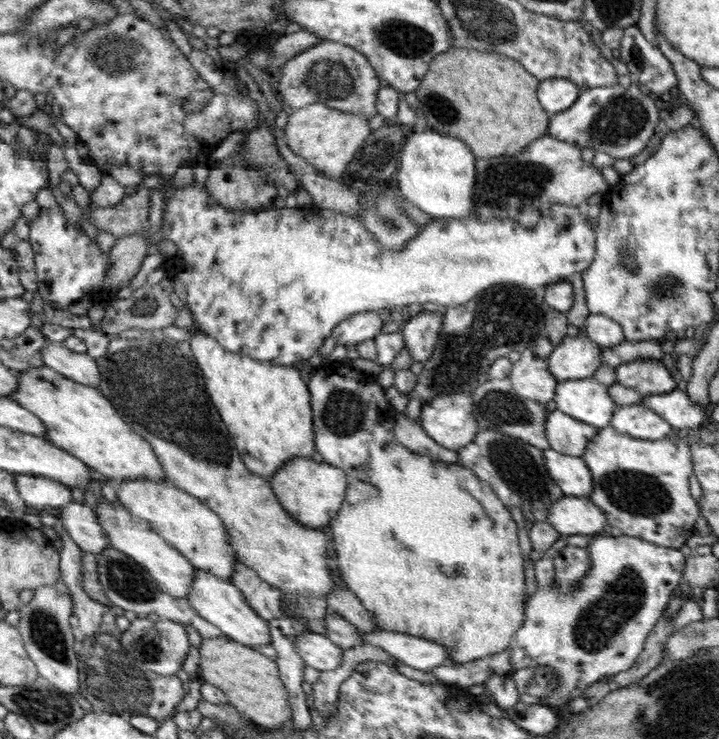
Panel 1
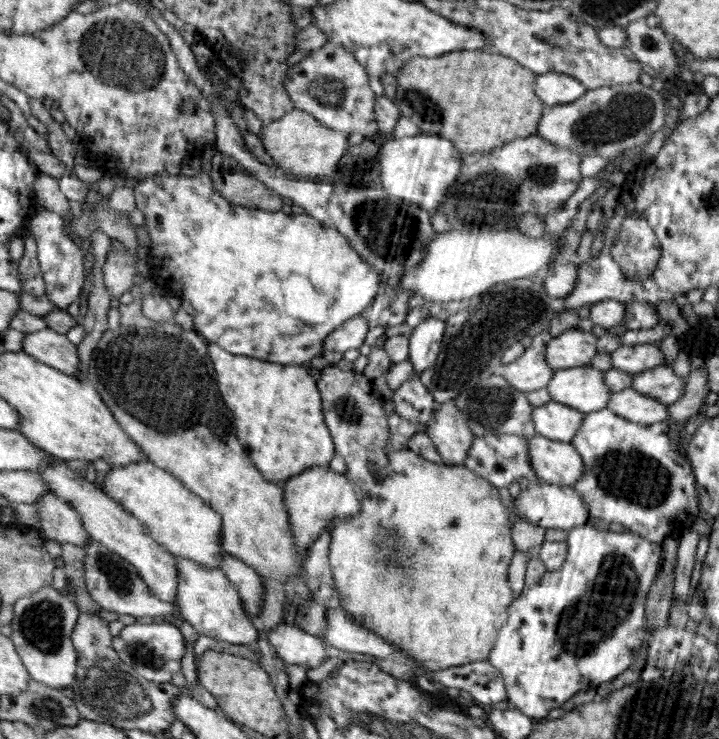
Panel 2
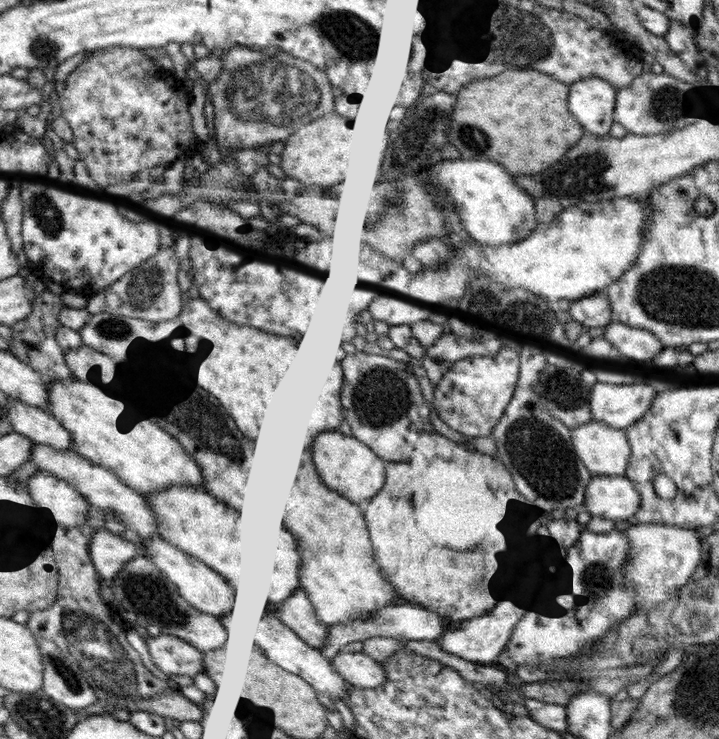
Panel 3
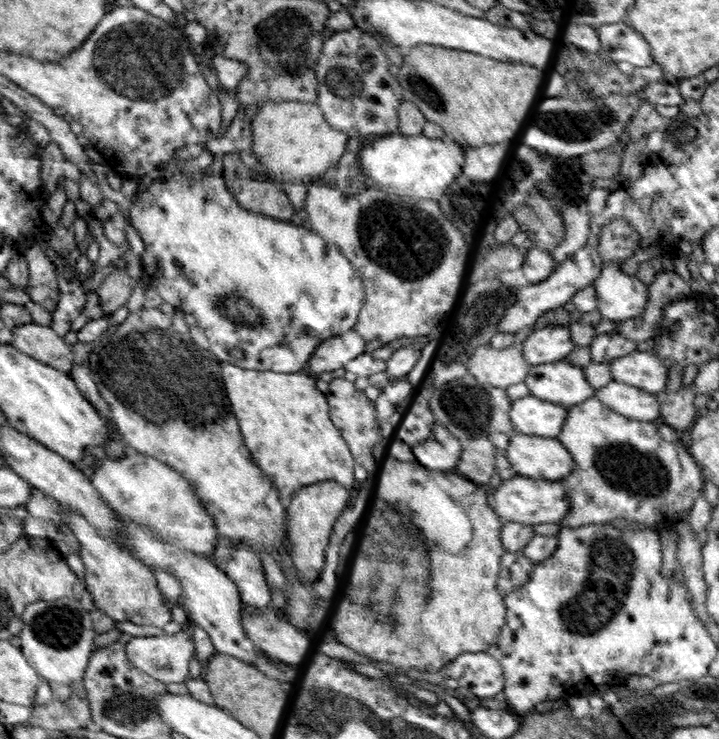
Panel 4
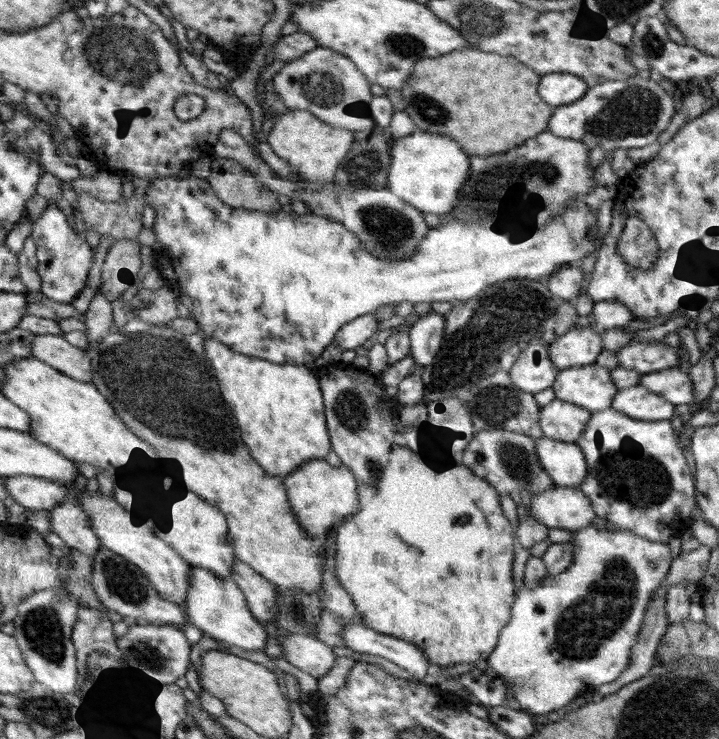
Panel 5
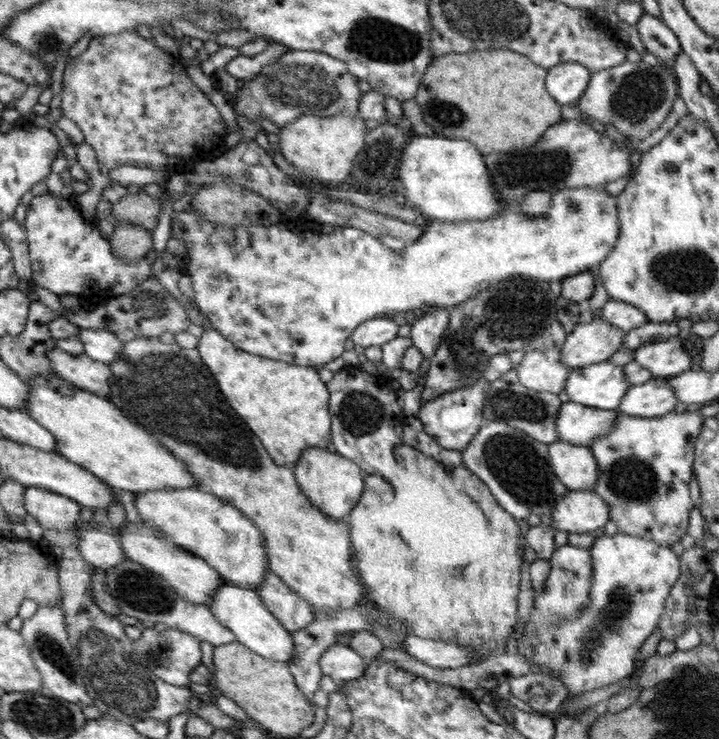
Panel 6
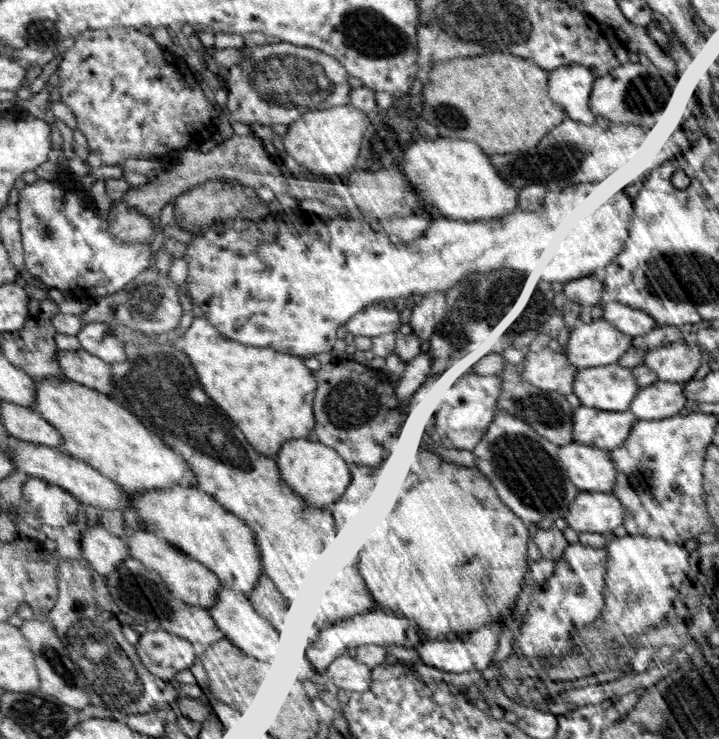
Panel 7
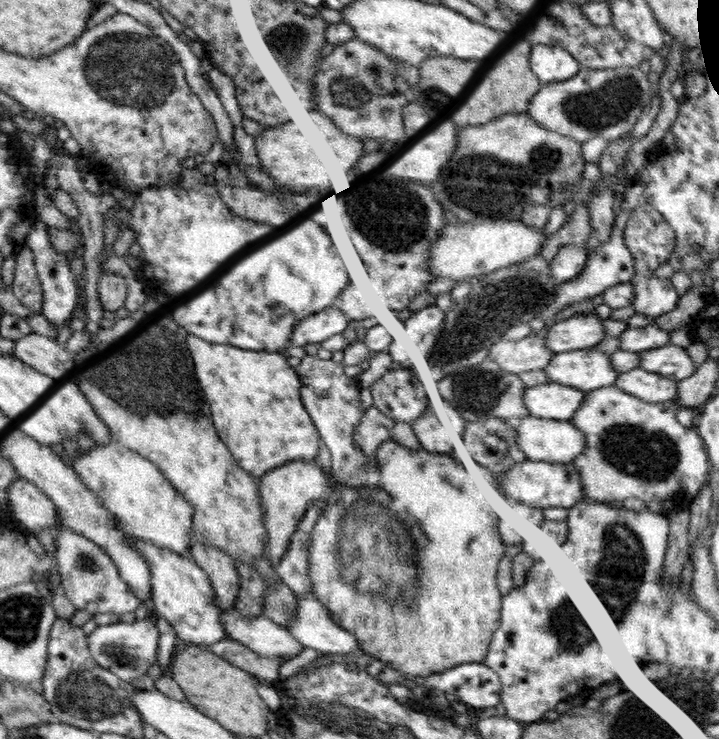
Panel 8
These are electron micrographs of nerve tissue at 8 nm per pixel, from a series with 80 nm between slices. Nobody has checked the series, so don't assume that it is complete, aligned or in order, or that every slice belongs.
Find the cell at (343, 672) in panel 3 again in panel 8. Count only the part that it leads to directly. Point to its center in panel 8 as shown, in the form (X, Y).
(261, 635)

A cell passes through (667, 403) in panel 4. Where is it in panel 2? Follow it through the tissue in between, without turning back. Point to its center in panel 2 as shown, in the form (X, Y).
(697, 391)

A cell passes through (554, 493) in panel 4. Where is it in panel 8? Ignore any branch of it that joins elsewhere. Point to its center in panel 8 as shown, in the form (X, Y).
(546, 486)

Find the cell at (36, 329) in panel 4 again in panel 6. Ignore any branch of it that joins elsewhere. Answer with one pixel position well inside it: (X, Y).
(94, 377)

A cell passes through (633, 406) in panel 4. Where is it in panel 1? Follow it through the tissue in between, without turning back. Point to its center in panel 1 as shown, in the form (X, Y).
(639, 421)

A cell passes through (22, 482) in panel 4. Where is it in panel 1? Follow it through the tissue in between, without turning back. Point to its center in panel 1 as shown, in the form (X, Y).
(42, 494)

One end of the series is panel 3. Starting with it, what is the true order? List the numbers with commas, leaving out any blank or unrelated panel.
3, 7, 6, 1, 5, 2, 8, 4

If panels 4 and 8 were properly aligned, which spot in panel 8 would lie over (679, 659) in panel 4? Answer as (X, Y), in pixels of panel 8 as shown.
(694, 650)

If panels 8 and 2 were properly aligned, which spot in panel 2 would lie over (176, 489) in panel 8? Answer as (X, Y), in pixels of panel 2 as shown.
(194, 498)

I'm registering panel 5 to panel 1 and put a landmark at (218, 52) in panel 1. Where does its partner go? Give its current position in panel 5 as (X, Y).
(208, 57)

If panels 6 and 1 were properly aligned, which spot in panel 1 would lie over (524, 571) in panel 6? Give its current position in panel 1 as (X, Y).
(528, 567)

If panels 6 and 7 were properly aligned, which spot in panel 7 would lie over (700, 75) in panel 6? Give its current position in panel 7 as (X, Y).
(714, 88)

